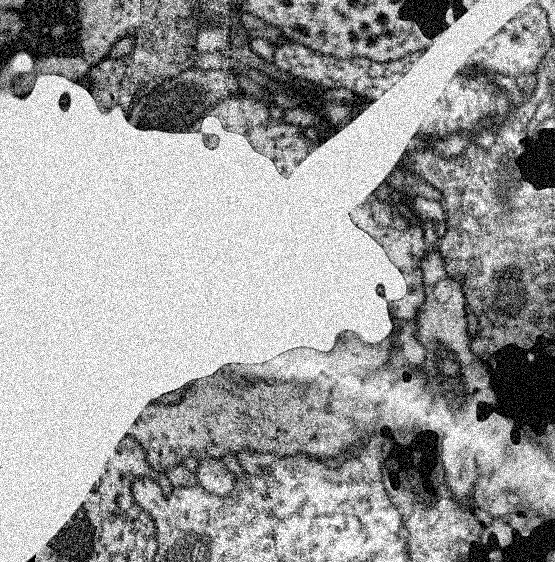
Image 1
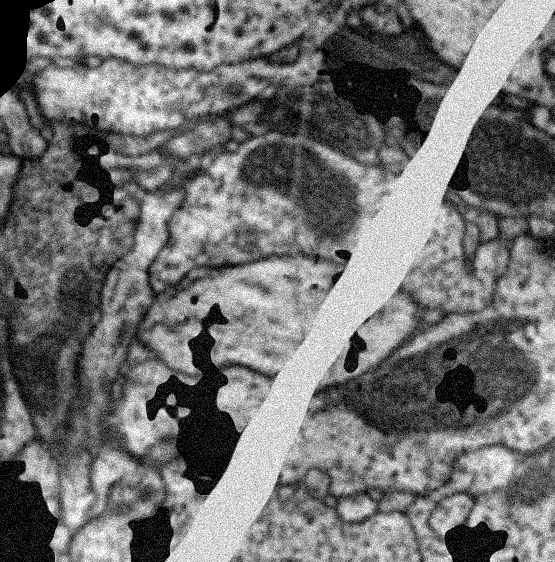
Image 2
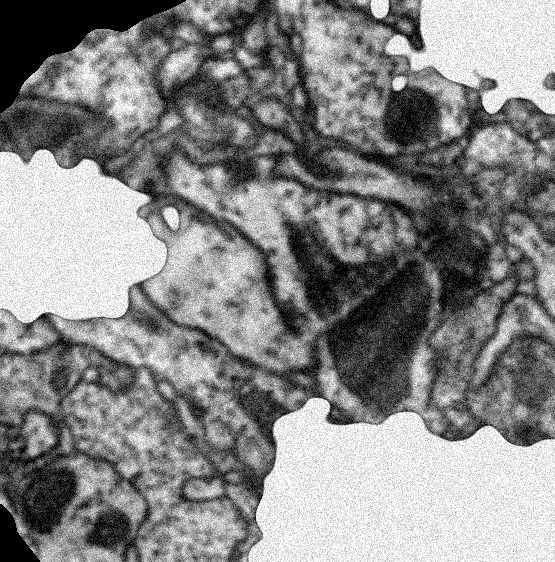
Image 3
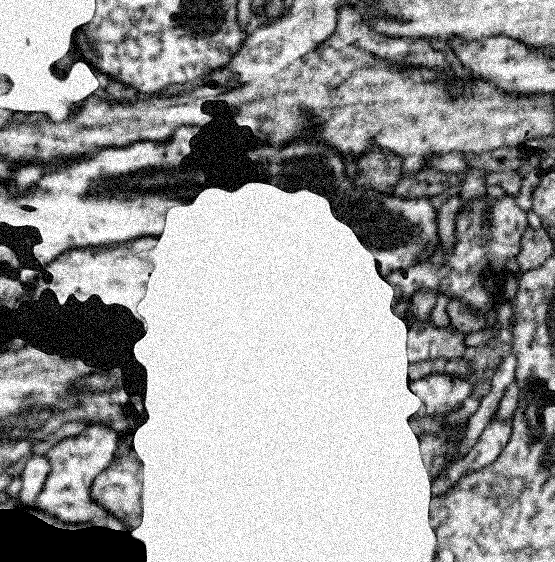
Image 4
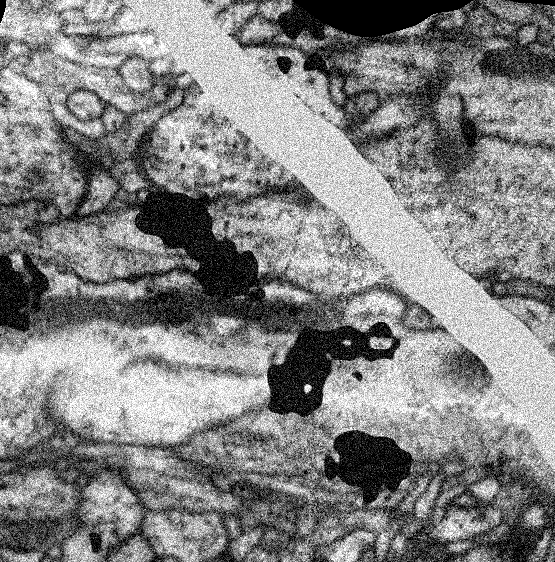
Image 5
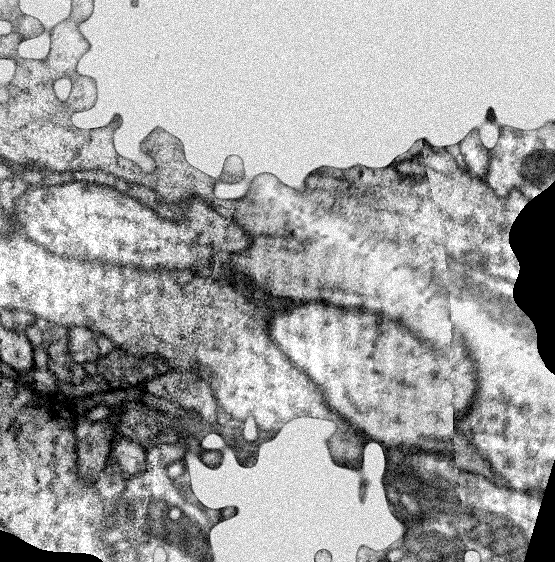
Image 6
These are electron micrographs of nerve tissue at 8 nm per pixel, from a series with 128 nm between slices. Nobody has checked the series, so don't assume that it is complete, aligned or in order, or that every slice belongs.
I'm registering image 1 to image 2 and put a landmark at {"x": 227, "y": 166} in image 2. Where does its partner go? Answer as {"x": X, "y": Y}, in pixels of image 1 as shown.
{"x": 305, "y": 137}

